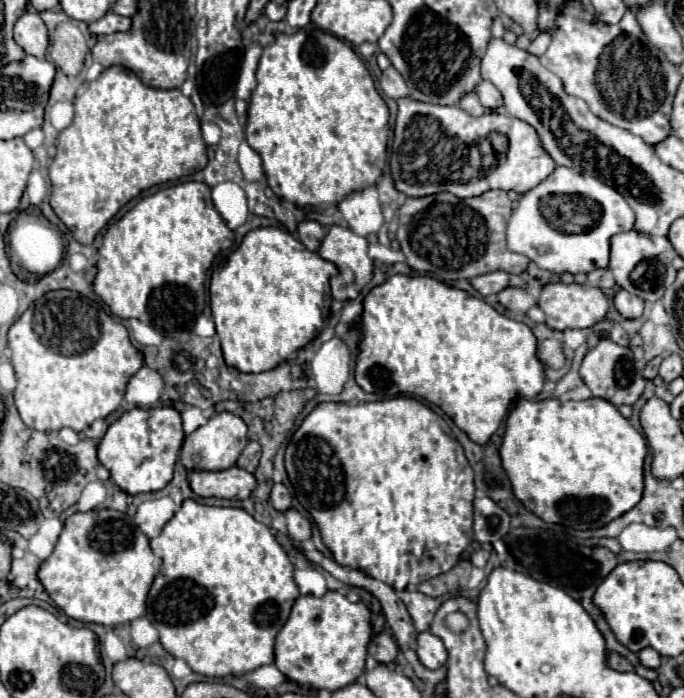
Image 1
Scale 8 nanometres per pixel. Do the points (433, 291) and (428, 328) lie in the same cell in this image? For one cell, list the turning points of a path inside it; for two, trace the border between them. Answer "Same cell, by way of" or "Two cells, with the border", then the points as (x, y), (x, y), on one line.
Same cell, by way of (435, 311)

